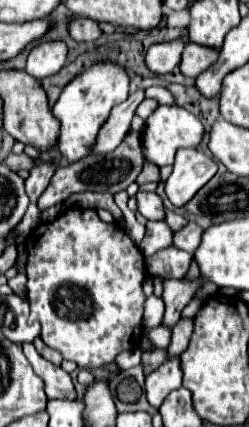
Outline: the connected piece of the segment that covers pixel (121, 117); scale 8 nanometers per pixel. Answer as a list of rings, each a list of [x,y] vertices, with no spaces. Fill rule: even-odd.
[[[137,90],[123,104],[117,104],[113,108],[109,120],[99,130],[99,140],[95,142],[93,154],[107,154],[121,144],[121,140],[129,132],[135,110],[143,100],[145,100],[145,90]]]

